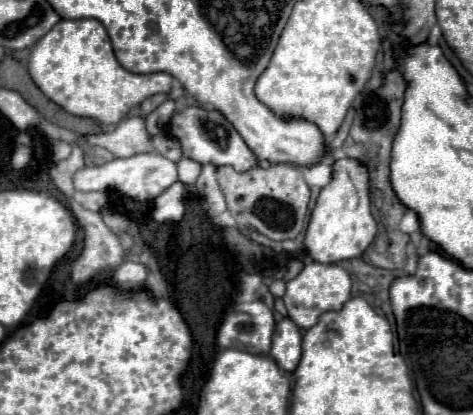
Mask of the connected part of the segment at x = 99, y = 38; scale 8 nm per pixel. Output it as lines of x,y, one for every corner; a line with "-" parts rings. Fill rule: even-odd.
60,20
58,26
34,44
28,60
28,72
36,86
66,112
86,116
102,124
118,124
146,98
170,92
172,84
172,76
166,72
132,74
124,70
112,52
104,26
98,20

